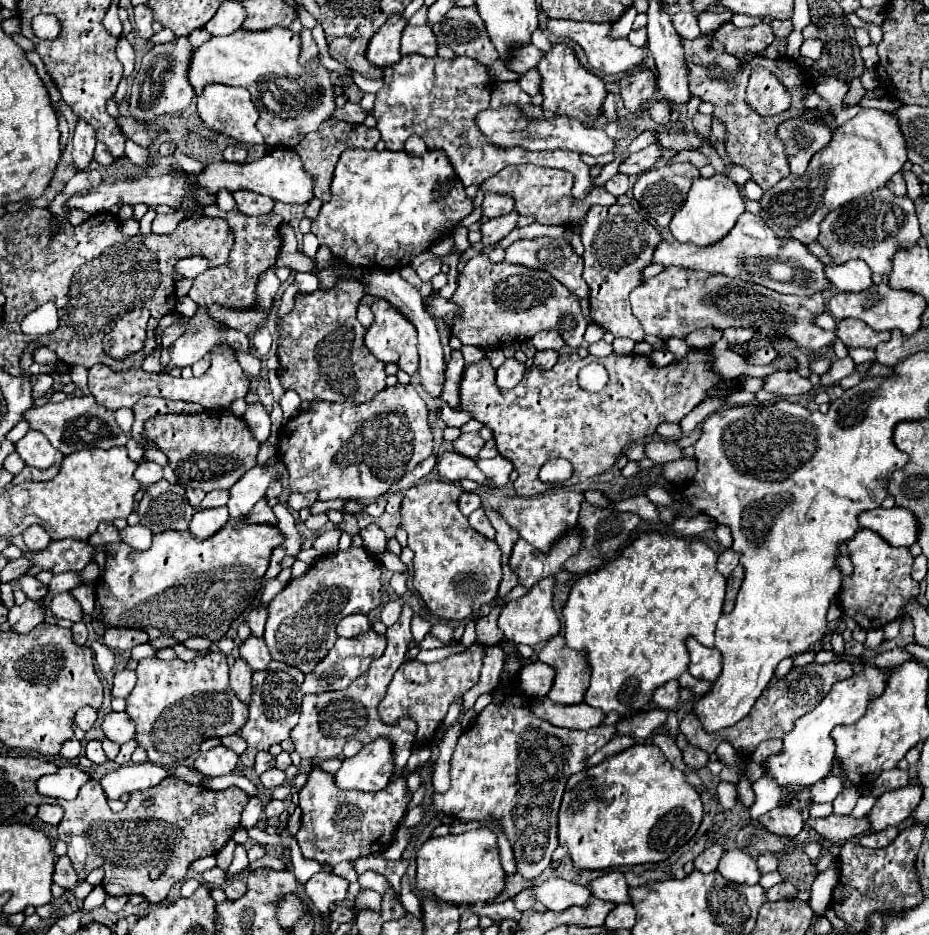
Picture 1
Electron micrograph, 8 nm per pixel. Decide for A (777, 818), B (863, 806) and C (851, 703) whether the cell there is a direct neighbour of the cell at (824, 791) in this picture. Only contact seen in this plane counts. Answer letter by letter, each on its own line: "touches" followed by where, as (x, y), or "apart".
A: apart
B: apart
C: touches (821, 779)

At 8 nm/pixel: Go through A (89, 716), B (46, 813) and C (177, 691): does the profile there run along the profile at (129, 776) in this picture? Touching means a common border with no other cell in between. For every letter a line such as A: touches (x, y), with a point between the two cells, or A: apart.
A: apart
B: apart
C: touches (157, 764)

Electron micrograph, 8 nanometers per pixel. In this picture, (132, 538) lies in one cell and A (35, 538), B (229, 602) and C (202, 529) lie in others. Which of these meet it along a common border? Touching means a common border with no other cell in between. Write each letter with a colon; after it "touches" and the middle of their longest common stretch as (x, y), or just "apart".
A: apart
B: touches (136, 549)
C: apart

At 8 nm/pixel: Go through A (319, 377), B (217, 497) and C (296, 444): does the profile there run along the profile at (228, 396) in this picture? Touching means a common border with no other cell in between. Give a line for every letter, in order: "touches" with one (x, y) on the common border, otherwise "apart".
A: apart
B: apart
C: apart

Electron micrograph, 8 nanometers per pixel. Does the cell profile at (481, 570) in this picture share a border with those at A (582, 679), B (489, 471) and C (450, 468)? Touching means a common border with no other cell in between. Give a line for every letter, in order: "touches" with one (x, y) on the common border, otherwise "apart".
A: apart
B: apart
C: touches (450, 481)

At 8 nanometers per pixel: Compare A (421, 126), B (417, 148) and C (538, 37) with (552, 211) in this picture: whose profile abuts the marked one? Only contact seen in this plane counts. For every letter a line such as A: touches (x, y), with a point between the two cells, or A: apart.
A: touches (546, 166)
B: apart
C: apart

